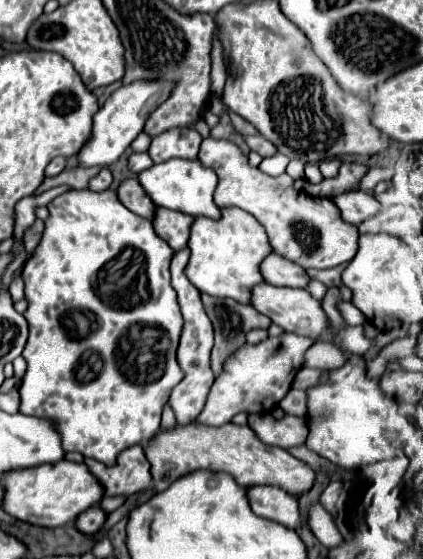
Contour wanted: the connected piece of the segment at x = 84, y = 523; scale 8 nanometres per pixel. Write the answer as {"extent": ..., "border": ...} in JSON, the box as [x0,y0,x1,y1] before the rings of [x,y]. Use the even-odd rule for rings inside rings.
{"extent":[76,506,108,534],"border":[[[92,506],[90,510],[86,510],[86,514],[82,514],[82,518],[78,518],[76,526],[80,530],[84,530],[84,534],[98,534],[102,530],[102,526],[106,524],[108,514],[100,508],[100,506]]]}

